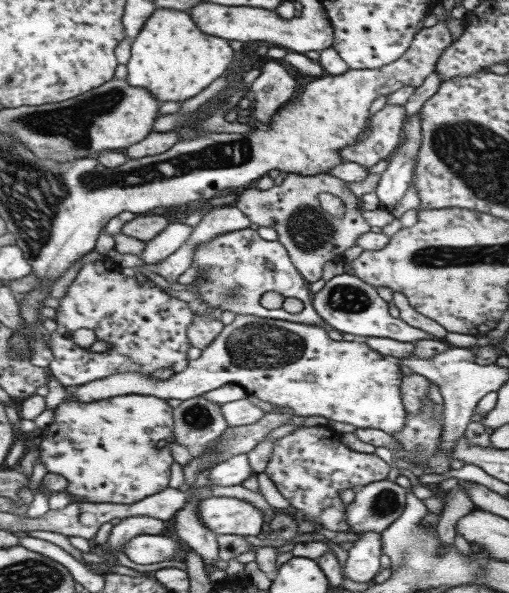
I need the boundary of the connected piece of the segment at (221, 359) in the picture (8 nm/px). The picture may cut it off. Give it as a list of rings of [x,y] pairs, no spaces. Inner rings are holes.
[[[238,314],[236,319],[226,325],[222,333],[202,350],[199,358],[190,359],[186,369],[179,373],[175,372],[170,378],[161,380],[155,378],[152,373],[120,371],[106,378],[73,386],[73,398],[82,403],[92,403],[115,396],[141,394],[166,400],[178,398],[183,401],[232,383],[242,386],[247,394],[256,396],[258,400],[264,400],[276,407],[288,407],[302,417],[322,416],[328,421],[346,422],[356,428],[374,428],[391,435],[400,432],[408,416],[403,406],[402,389],[400,389],[403,374],[400,365],[386,360],[386,356],[372,350],[363,340],[336,342],[329,338],[328,332],[323,329],[320,326],[308,326],[298,322]]]

